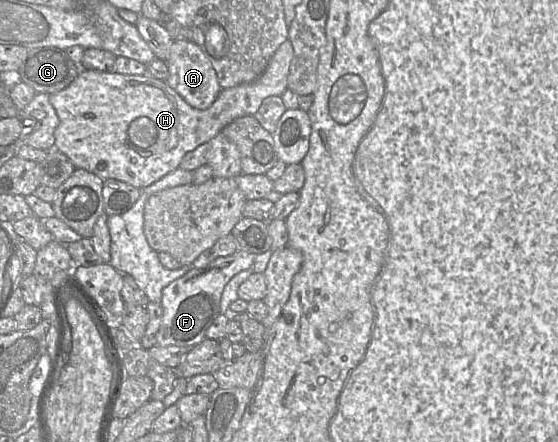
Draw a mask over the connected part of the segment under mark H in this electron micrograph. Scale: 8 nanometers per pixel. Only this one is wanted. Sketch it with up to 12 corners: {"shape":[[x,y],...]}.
{"shape":[[293,47],[204,110],[81,70],[51,94],[75,168],[145,188],[288,88]]}

